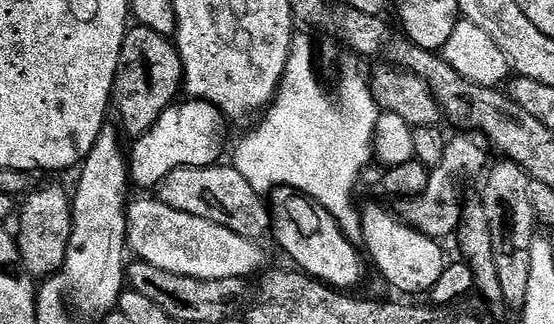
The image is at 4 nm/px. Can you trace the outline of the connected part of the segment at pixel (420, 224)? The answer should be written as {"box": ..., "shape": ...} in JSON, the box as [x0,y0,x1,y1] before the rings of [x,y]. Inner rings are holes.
{"box":[393,133,488,241],"shape":[[[455,133],[455,136],[450,136],[441,165],[430,168],[431,176],[429,177],[429,185],[425,185],[425,193],[421,193],[421,197],[413,197],[412,199],[396,202],[393,207],[396,216],[401,217],[403,222],[408,223],[413,229],[425,233],[425,237],[430,239],[446,241],[450,235],[452,238],[458,232],[459,224],[463,221],[463,209],[465,206],[464,200],[459,200],[459,182],[462,179],[469,178],[470,175],[480,174],[479,176],[482,176],[484,174],[485,168],[488,166],[486,150],[488,151],[488,148],[485,146],[485,139],[482,134]]]}

